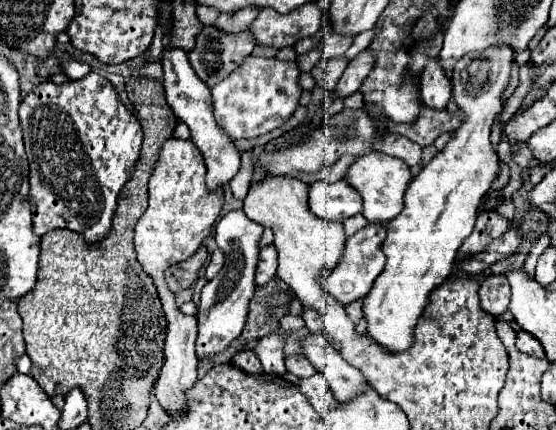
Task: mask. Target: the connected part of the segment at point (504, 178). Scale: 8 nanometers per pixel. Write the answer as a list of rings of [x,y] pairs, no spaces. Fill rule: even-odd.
[[[499,161],[500,173],[496,180],[492,183],[488,192],[493,190],[500,190],[503,188],[509,181],[510,178],[510,169],[509,167],[502,161]]]

